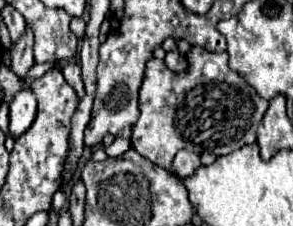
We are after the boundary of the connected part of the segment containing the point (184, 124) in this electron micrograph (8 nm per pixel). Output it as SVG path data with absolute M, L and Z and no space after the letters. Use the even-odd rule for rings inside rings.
M191 47L187 53L187 69L181 73L175 73L165 67L163 61L151 57L145 65L143 73L143 83L139 89L139 121L133 129L131 145L149 161L155 165L163 165L165 169L171 167L171 161L179 149L187 149L193 153L213 153L217 157L229 155L243 145L251 145L257 139L257 125L261 123L265 111L269 107L269 101L261 99L257 91L233 69L227 65L227 53L213 53L203 47ZM215 63L219 67L219 73L215 77L205 75L205 65Z

